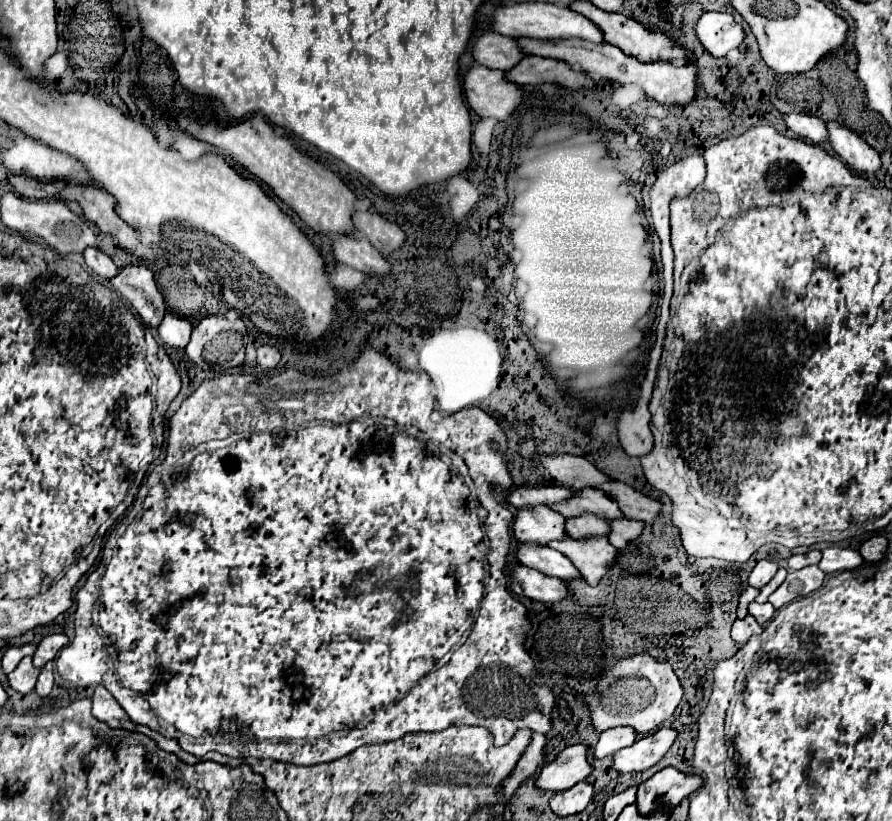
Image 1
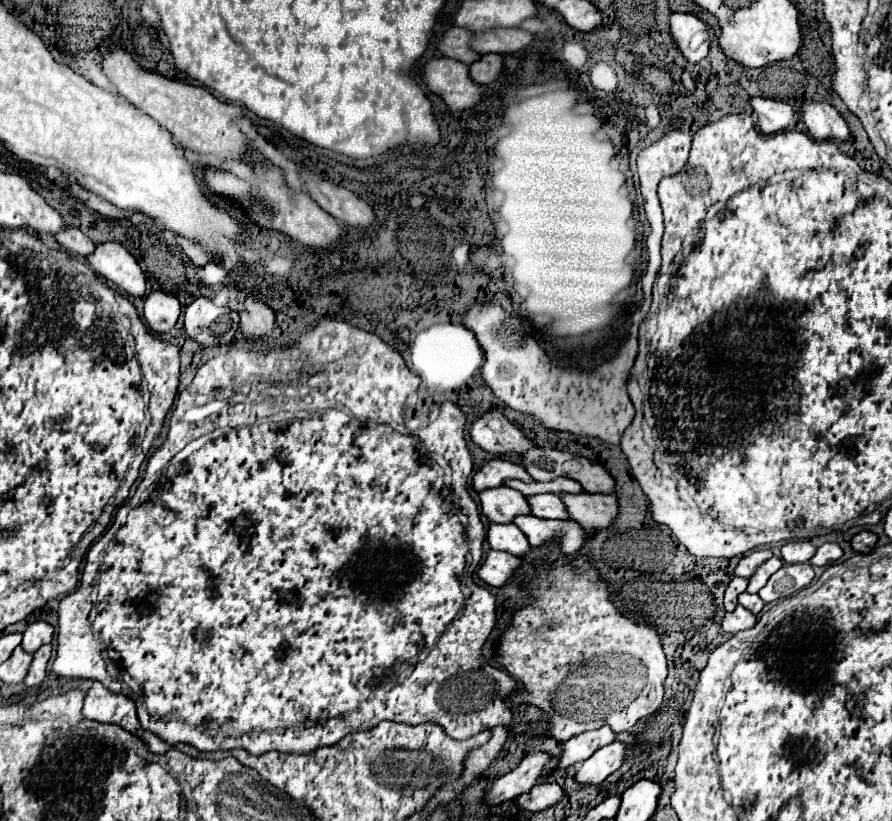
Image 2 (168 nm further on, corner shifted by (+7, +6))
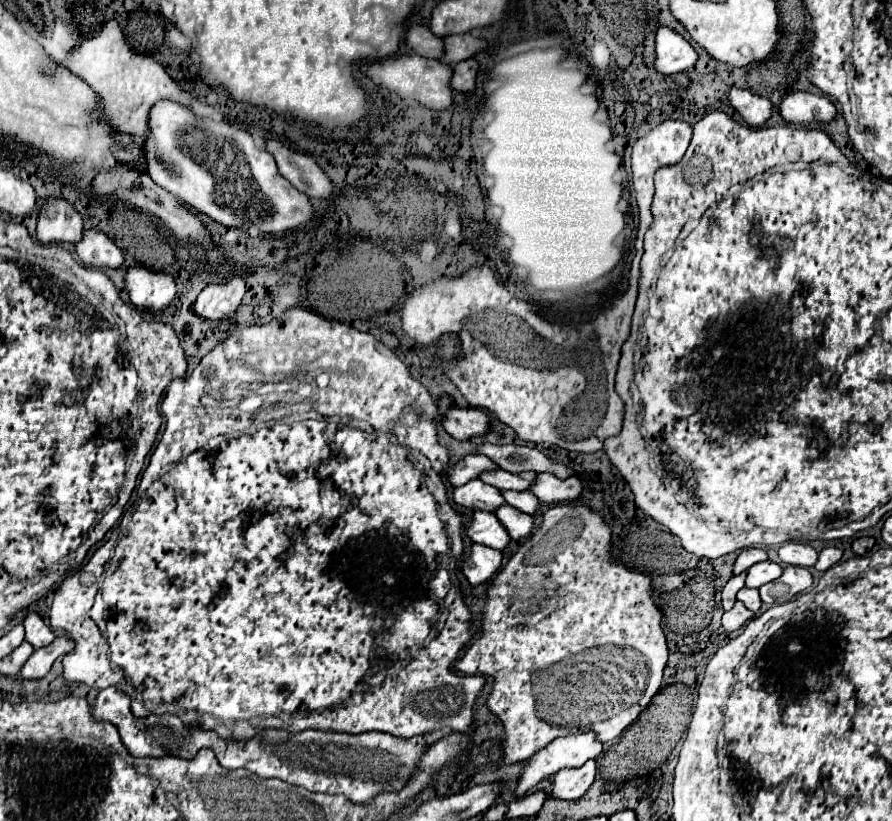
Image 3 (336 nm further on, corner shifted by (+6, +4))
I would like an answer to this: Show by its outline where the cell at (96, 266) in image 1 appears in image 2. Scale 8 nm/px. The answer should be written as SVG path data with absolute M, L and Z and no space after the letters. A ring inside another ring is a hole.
M66 226L64 232L56 232L54 238L64 250L78 256L88 256L94 250L94 242L86 234L82 234L78 228L72 228L72 226Z

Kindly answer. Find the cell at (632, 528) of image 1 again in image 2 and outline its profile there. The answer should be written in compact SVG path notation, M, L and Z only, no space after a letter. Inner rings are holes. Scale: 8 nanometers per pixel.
M578 492L578 494L560 494L560 498L570 518L580 522L580 526L588 532L606 528L618 514L618 502L614 494Z

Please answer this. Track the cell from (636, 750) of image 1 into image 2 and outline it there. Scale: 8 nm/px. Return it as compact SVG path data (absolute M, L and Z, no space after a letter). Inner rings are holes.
M612 742L610 746L600 748L592 758L580 762L574 772L574 780L584 786L600 784L610 776L614 770L618 770L628 754L628 748L622 742Z

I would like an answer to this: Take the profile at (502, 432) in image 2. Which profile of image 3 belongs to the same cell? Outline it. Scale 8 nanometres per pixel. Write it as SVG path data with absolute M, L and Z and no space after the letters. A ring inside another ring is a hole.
M451 408L443 420L445 430L457 440L469 440L475 436L485 436L491 430L491 420L479 408Z

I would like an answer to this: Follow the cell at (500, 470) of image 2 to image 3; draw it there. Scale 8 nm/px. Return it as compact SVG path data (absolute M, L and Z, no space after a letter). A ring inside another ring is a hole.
M471 454L471 456L465 456L455 468L451 468L447 474L449 474L449 480L453 486L463 486L467 484L469 480L473 478L479 478L483 472L491 472L491 470L497 470L499 466L483 456L483 454Z

